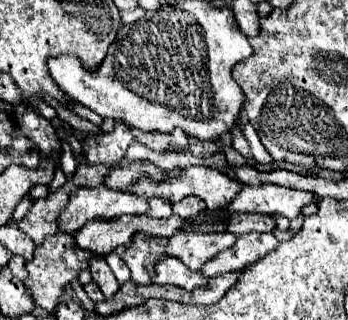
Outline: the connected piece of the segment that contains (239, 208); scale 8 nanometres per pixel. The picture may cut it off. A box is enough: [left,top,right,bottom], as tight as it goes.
[223,184,315,220]

